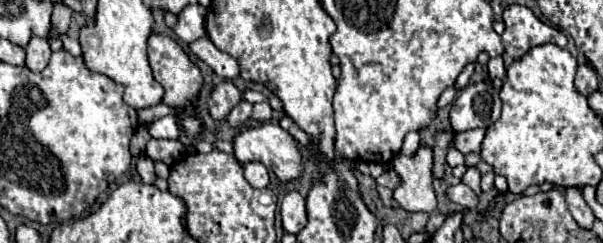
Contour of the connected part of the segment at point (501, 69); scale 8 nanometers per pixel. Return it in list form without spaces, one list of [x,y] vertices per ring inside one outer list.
[[[494,57],[494,59],[490,59],[490,63],[488,63],[488,71],[490,71],[490,77],[492,79],[504,79],[504,75],[506,75],[506,67],[504,67],[504,63],[502,63],[502,57]]]

